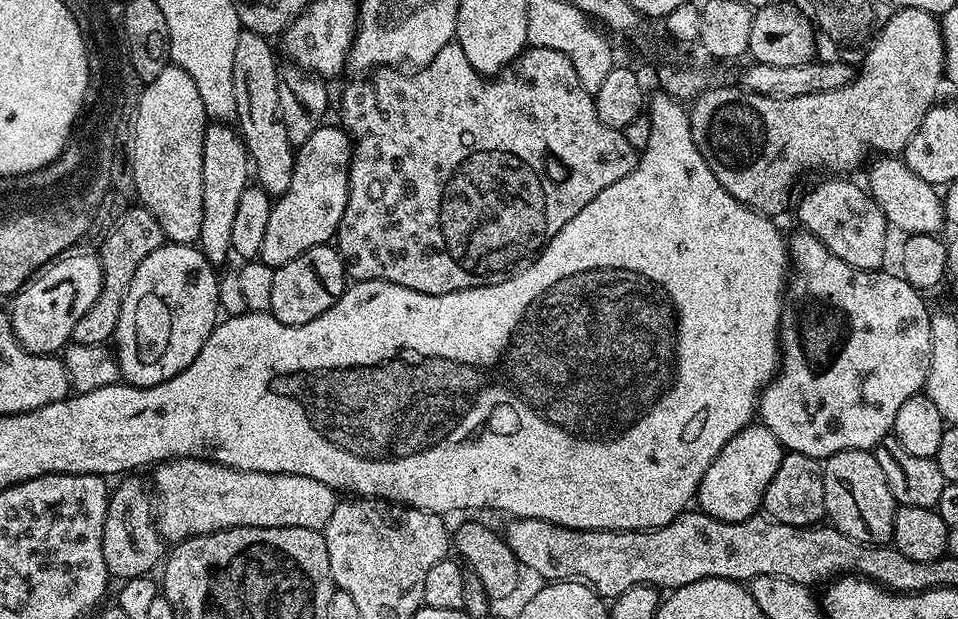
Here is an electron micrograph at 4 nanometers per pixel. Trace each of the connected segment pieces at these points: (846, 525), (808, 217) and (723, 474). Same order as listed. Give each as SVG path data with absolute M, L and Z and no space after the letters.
M848 448L827 457L824 470L824 511L831 527L838 529L846 538L863 544L886 544L891 541L894 518L898 507L890 494L886 474L878 466L875 455L863 448Z
M820 178L805 194L796 208L799 227L809 232L832 256L842 258L850 267L861 272L883 269L884 255L888 252L890 225L882 210L872 201L871 195L860 188L852 178Z
M759 422L734 434L734 438L722 446L714 462L710 462L706 474L702 474L700 489L695 494L699 511L722 522L742 522L757 515L764 502L766 486L770 486L770 478L778 474L785 451L772 431Z

